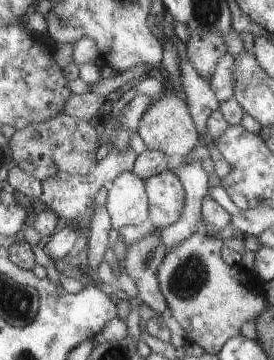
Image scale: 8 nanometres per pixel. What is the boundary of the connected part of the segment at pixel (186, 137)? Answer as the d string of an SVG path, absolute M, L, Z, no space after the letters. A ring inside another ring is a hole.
M166 91L151 103L151 106L144 112L139 125L139 135L149 149L157 149L167 154L178 154L184 157L195 146L199 138L199 130L195 126L195 120L189 112L189 106L185 99L177 96L175 91Z

